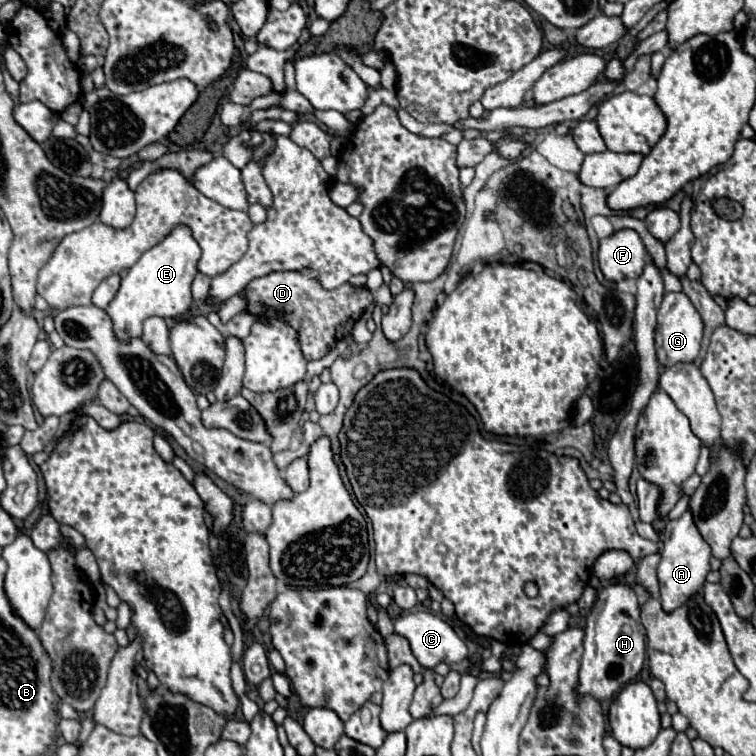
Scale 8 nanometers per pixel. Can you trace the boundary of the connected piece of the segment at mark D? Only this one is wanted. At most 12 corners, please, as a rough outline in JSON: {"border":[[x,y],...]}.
{"border":[[315,271],[245,287],[247,311],[283,319],[307,361],[325,357],[373,303],[367,287],[325,291]]}

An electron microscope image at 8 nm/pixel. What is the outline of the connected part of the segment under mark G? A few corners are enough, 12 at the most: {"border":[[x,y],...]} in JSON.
{"border":[[665,293],[655,347],[663,367],[693,363],[703,321],[683,293]]}

